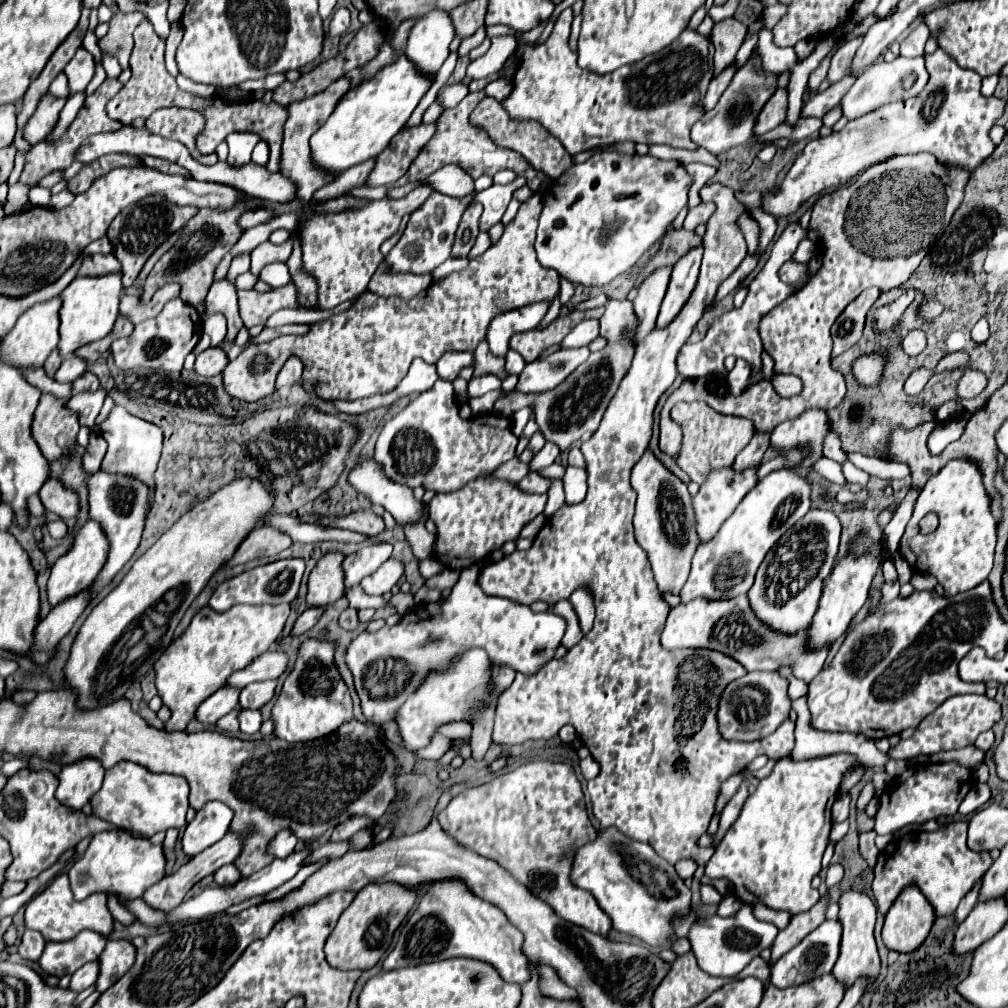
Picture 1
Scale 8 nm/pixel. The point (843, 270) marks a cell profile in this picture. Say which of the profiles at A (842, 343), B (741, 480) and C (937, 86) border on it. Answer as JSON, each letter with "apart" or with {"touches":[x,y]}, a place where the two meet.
{"A":{"touches":[843,310]},"B":{"touches":[745,468]},"C":{"touches":[905,154]}}

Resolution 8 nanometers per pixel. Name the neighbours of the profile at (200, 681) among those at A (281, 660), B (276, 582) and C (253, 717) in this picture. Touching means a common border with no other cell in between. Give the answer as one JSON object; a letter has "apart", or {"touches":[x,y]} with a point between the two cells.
{"A":{"touches":[248,663]},"B":{"touches":[246,604]},"C":"apart"}

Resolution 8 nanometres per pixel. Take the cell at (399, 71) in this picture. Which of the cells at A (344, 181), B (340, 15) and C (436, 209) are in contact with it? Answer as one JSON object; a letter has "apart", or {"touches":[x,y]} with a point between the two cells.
{"A":{"touches":[353,166]},"B":"apart","C":"apart"}

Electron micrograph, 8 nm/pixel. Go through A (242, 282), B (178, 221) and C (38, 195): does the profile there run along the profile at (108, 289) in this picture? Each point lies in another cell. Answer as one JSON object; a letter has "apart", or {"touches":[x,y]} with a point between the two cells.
{"A":"apart","B":{"touches":[121,280]},"C":"apart"}

